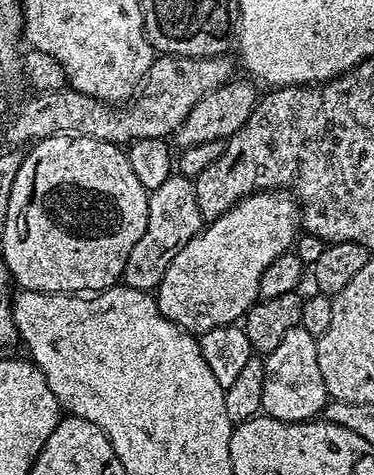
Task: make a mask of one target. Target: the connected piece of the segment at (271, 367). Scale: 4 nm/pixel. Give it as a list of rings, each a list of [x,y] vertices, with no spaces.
[[[301,325],[289,328],[289,333],[283,337],[281,344],[266,355],[265,388],[261,392],[263,401],[262,413],[269,418],[282,422],[310,422],[316,416],[322,415],[323,407],[329,399],[325,380],[321,376],[321,367],[317,364],[317,340]]]

